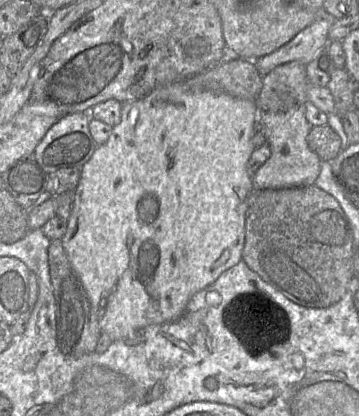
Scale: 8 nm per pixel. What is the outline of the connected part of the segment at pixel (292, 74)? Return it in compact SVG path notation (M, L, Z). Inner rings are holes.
M299 61L288 62L275 67L262 79L262 89L255 101L258 109L258 122L264 127L271 155L253 175L254 189L281 189L313 185L320 174L321 159L307 143L307 136L312 125L306 118L306 102L308 101L306 65Z

